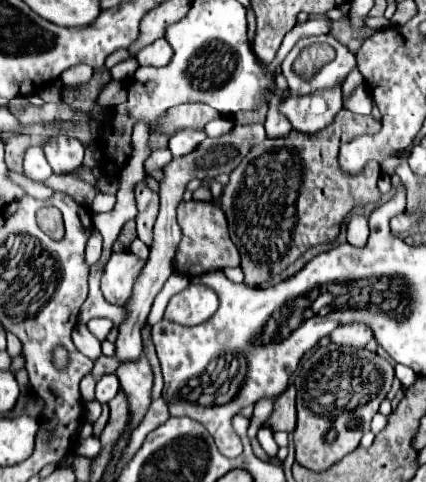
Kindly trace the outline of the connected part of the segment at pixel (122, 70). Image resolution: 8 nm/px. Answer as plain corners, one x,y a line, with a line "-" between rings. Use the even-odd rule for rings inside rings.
127,59
127,61
121,61
117,63
113,69
111,69
111,75
113,79
119,79
119,81
129,81
133,77
133,73
137,71
139,63
137,59

